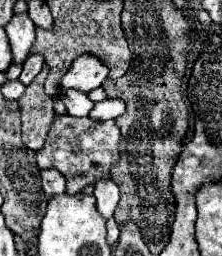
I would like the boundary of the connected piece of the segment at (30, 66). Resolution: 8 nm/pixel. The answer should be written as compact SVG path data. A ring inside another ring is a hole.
M31 54L31 56L25 60L25 64L23 64L23 72L21 72L19 80L21 80L25 86L31 84L31 80L41 72L43 64L45 64L45 60L41 58L41 54Z

